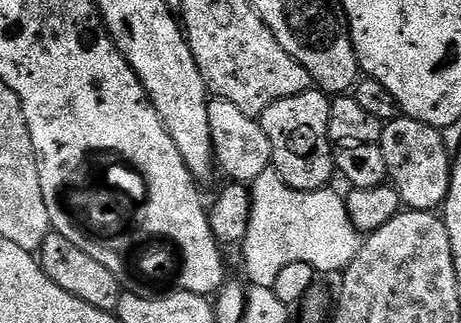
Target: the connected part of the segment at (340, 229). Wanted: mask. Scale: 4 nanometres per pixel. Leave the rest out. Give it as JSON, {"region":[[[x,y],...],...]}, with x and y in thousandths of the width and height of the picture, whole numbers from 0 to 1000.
{"region":[[[597,520],[568,529],[568,542],[542,567],[542,582],[542,715],[534,715],[534,740],[525,749],[540,885],[557,882],[564,895],[588,901],[603,864],[603,839],[627,814],[672,814],[688,848],[738,851],[768,799],[781,793],[790,734],[772,712],[768,690],[759,690],[746,610],[729,601],[727,582],[690,591],[631,585],[599,539]]]}

